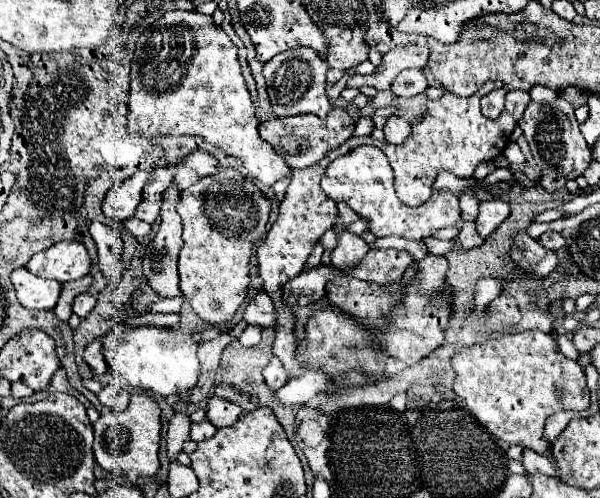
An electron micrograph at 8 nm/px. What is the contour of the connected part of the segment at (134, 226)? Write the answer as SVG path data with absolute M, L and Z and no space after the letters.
M129 217L129 221L123 221L123 225L135 239L143 239L151 231L151 225L139 221L137 217Z

